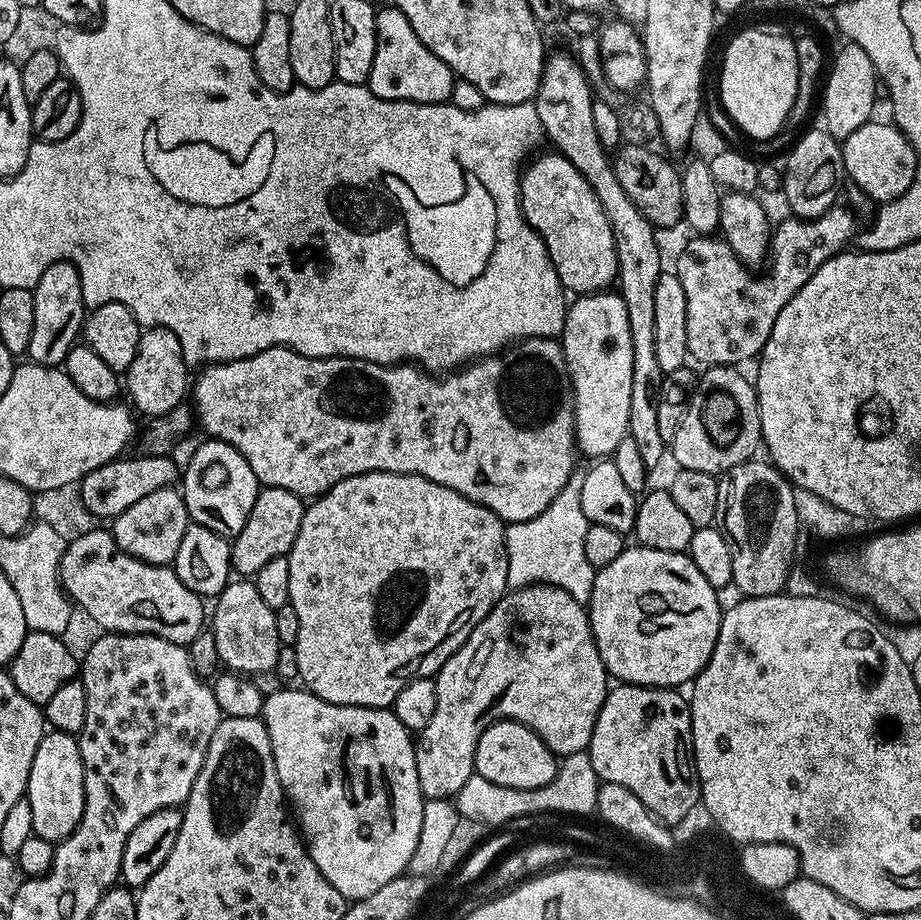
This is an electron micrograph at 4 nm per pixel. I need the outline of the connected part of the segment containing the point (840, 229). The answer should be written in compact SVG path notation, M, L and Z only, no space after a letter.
M833 206L829 208L828 211L821 214L821 216L814 216L811 218L791 218L792 220L784 220L781 222L780 225L778 223L775 225L774 231L772 233L772 242L770 245L770 259L767 261L766 264L766 272L769 272L769 274L772 276L760 276L764 274L757 274L755 271L753 271L753 269L747 268L746 265L744 265L743 262L741 262L734 254L734 250L730 250L730 246L728 245L728 243L725 242L725 240L723 240L723 238L717 238L715 235L712 234L696 234L691 237L693 240L690 241L689 244L681 250L680 257L677 258L676 265L674 265L674 271L678 279L680 279L680 281L682 282L682 290L686 290L686 342L688 343L689 357L691 357L693 361L696 359L697 362L700 363L700 366L740 366L743 365L743 360L748 360L751 358L751 356L752 359L759 357L760 351L766 346L766 338L770 338L770 330L774 330L774 322L778 322L778 314L782 310L782 306L786 306L786 302L790 302L790 298L794 298L794 294L798 294L798 290L802 286L806 286L806 282L810 282L810 278L814 274L814 270L818 270L822 266L822 262L826 262L827 260L833 259L837 252L845 251L845 249L849 247L848 239L850 239L852 236L852 217L854 216L853 213L849 211L847 207L840 207L841 206Z

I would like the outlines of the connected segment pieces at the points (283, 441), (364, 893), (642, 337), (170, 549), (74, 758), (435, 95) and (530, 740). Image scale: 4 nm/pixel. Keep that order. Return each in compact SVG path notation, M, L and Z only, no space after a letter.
M535 336L529 340L519 341L501 351L499 354L493 354L483 357L475 362L469 363L467 366L461 367L459 370L453 371L451 374L436 375L429 374L423 368L411 363L402 364L375 364L369 360L351 360L345 356L304 356L301 352L295 352L293 348L267 348L253 356L247 356L241 360L227 360L224 364L209 364L199 369L200 377L195 377L194 383L190 388L190 404L194 409L195 419L202 427L208 431L207 435L214 440L221 440L230 446L234 446L234 450L241 452L246 458L246 462L250 462L250 466L254 470L254 474L260 479L261 485L269 488L281 488L282 490L290 490L296 496L301 498L315 498L324 495L329 488L333 488L338 482L342 482L351 476L358 474L366 474L367 472L401 472L402 474L410 474L412 476L421 476L430 482L438 482L438 486L446 486L450 490L454 490L458 494L462 494L468 500L472 500L476 504L486 506L500 517L501 520L508 524L517 524L518 522L526 522L530 518L538 518L538 514L542 514L542 510L546 510L546 506L550 506L550 502L554 502L554 498L558 498L561 490L569 487L572 476L572 467L576 464L576 456L578 457L578 449L576 447L576 411L572 405L572 379L568 376L568 367L566 366L566 358L564 357L564 345L559 339L550 336Z
M284 686L281 692L269 691L264 698L264 711L262 713L264 725L270 734L270 746L274 750L274 766L278 770L280 785L284 788L287 803L294 813L295 823L298 825L298 831L307 847L310 858L314 862L314 866L318 866L318 870L322 870L326 882L330 882L330 886L334 886L334 890L338 890L338 894L342 894L345 901L355 902L362 898L370 898L370 894L374 894L374 890L386 886L386 882L405 875L411 855L418 843L425 798L420 793L418 786L416 746L413 737L388 708L355 708L345 704L331 704L318 698L313 692L292 687L296 686Z
M556 52L547 57L542 70L540 85L536 91L536 117L542 122L547 143L561 156L566 157L580 171L582 178L590 182L614 234L614 250L618 258L615 283L620 297L626 302L626 318L630 318L630 342L634 350L634 382L630 386L630 418L628 436L638 442L642 462L650 470L656 470L660 459L666 456L666 442L658 434L658 394L665 373L660 371L654 355L654 290L658 290L658 278L666 264L660 261L660 244L656 241L657 229L630 202L630 194L622 190L612 168L609 153L594 130L594 110L590 81L575 55Z
M175 487L154 490L146 498L134 502L130 510L118 514L110 525L116 544L128 555L145 560L147 564L168 566L175 561L178 546L182 546L182 534L186 534L190 521L183 495Z
M45 731L44 737L38 742L38 750L34 750L26 798L30 802L30 814L34 817L32 835L59 842L76 829L84 809L84 763L80 753L80 741L73 733Z
M394 6L381 7L376 14L376 45L374 66L370 66L370 78L366 87L383 100L409 100L419 104L449 103L454 74L414 34L414 26Z
M498 720L478 738L475 775L490 778L498 786L510 786L514 790L534 790L551 782L556 776L558 757L525 724L516 720Z

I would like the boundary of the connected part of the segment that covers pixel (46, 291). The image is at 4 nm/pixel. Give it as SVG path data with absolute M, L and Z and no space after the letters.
M59 260L50 266L38 278L32 289L34 298L34 334L30 338L27 359L33 364L49 366L63 365L66 354L77 343L84 327L86 305L82 294L80 275L69 260Z

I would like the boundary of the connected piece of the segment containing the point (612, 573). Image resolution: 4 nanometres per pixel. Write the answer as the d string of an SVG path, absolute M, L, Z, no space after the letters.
M643 546L635 547L625 547L624 552L618 554L618 558L614 558L614 562L610 562L610 566L602 566L596 569L594 586L586 605L588 621L592 627L592 637L598 646L598 654L602 658L604 668L608 671L609 677L626 684L642 684L645 688L671 688L676 690L695 680L696 675L708 665L708 659L712 656L712 651L718 638L718 630L721 627L722 603L720 604L719 598L716 597L719 596L717 589L712 588L710 582L706 582L706 578L702 578L702 574L698 571L698 566L694 566L694 562L687 552L654 550L653 548L645 548Z

